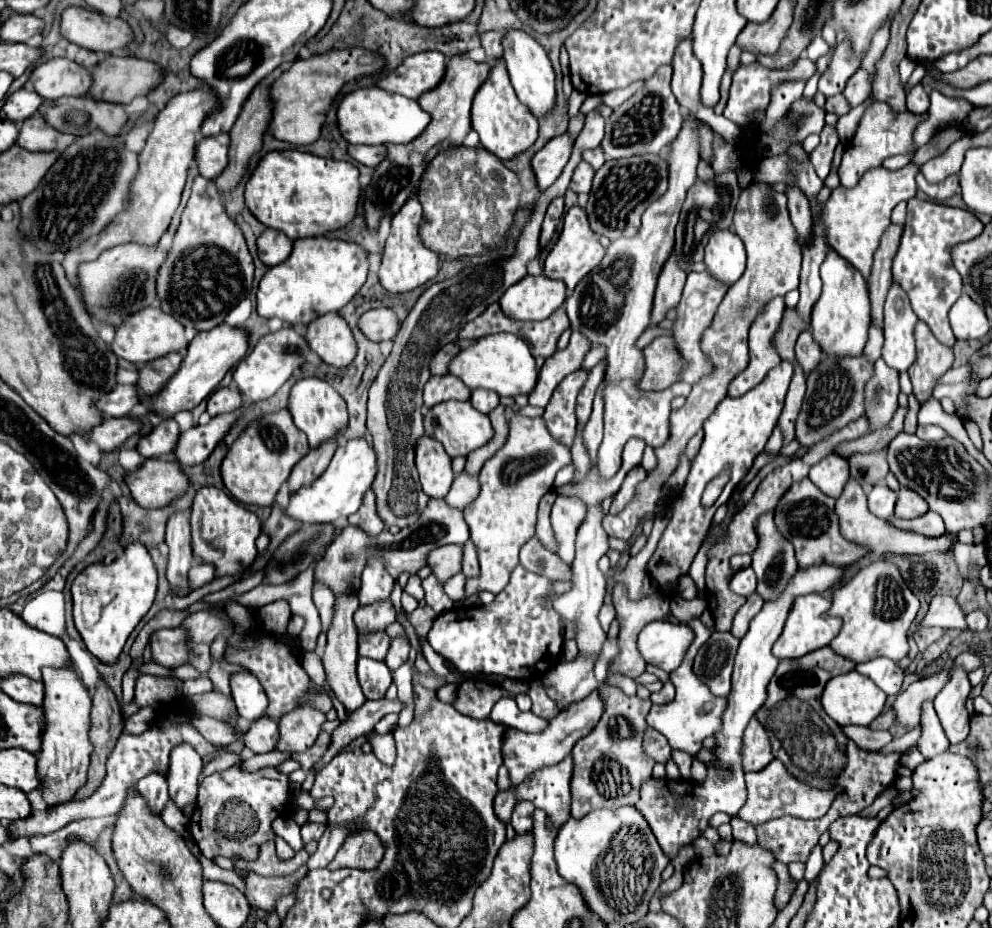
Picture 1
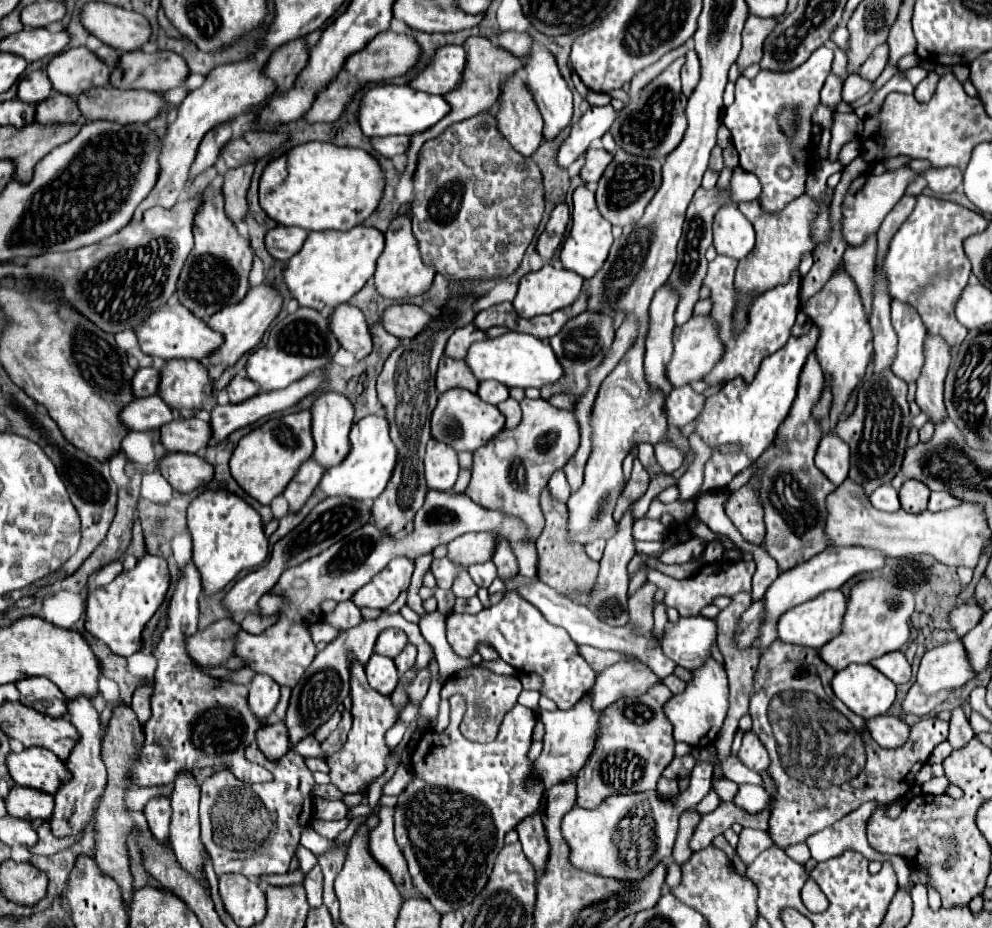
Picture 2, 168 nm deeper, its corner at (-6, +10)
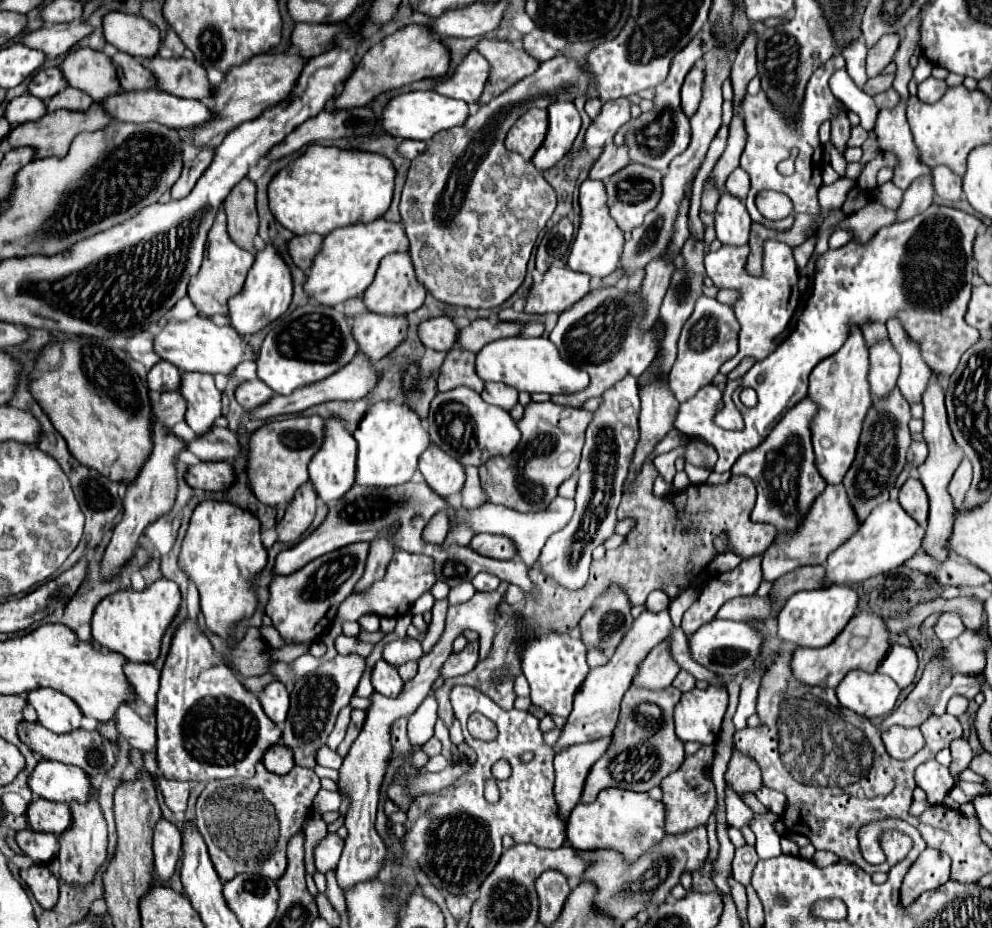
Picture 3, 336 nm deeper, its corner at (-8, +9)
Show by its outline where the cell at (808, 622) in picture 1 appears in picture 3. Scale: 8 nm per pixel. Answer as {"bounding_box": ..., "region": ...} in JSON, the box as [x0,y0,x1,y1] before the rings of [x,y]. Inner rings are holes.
{"bounding_box":[778,585,858,647],"region":[[[834,585],[828,589],[794,593],[778,615],[778,637],[798,647],[826,647],[854,617],[856,609],[858,609],[858,595],[848,585]]]}

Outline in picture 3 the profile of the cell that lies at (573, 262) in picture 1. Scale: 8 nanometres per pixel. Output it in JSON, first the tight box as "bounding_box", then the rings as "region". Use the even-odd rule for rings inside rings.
{"bounding_box":[568,179,624,277],"region":[[[586,179],[580,185],[580,209],[582,209],[582,221],[572,245],[572,253],[568,255],[568,267],[572,267],[572,271],[580,271],[590,277],[606,277],[618,267],[624,247],[624,233],[608,213],[606,189],[602,181]]]}

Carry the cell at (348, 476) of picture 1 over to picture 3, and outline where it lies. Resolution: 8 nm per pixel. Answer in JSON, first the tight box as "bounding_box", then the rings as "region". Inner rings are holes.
{"bounding_box":[354,401,430,487],"region":[[[380,401],[372,405],[354,431],[354,439],[358,443],[356,483],[368,487],[390,487],[410,481],[418,469],[420,453],[430,445],[430,437],[418,413],[398,401]]]}

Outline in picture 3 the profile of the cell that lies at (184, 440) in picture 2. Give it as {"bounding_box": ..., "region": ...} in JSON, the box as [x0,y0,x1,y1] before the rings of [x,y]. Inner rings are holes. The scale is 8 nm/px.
{"bounding_box":[186,427,240,461],"region":[[[212,427],[210,433],[196,437],[186,445],[200,461],[232,461],[240,453],[238,435],[224,427]]]}

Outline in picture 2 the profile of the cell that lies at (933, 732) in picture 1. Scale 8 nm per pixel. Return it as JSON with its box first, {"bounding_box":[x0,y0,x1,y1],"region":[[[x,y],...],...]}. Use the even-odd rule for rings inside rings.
{"bounding_box":[928,740,952,764],"region":[[[944,740],[942,744],[938,744],[938,746],[934,748],[934,752],[930,754],[930,760],[928,760],[928,762],[930,762],[930,764],[934,764],[934,762],[942,762],[950,752],[952,752],[952,746],[950,746],[948,740]]]}

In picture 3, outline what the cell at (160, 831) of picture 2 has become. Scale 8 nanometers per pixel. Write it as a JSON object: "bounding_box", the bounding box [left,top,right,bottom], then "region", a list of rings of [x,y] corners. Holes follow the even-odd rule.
{"bounding_box":[154,819,182,881],"region":[[[160,819],[160,823],[154,829],[154,857],[156,857],[154,865],[156,865],[156,875],[162,881],[172,879],[178,865],[180,849],[182,849],[182,837],[176,825],[172,825],[166,819]]]}

